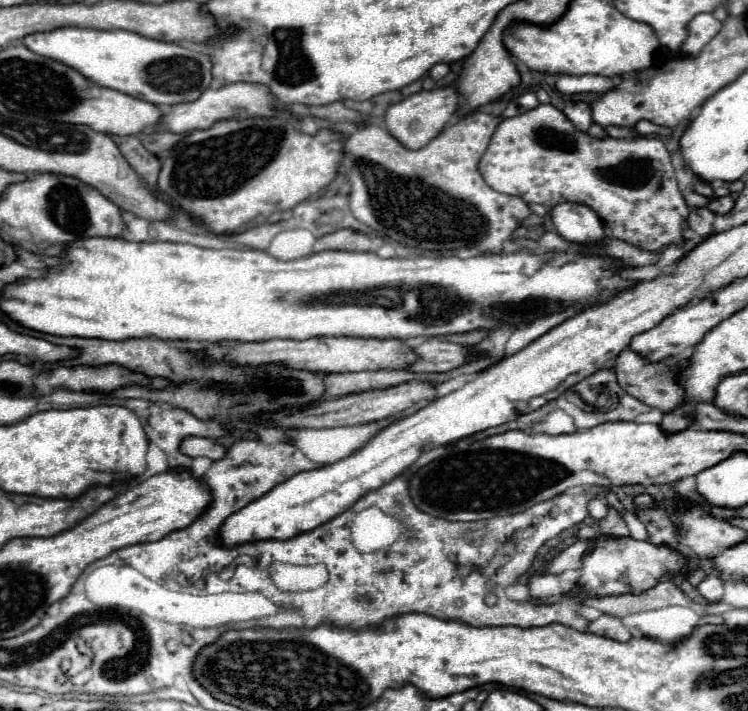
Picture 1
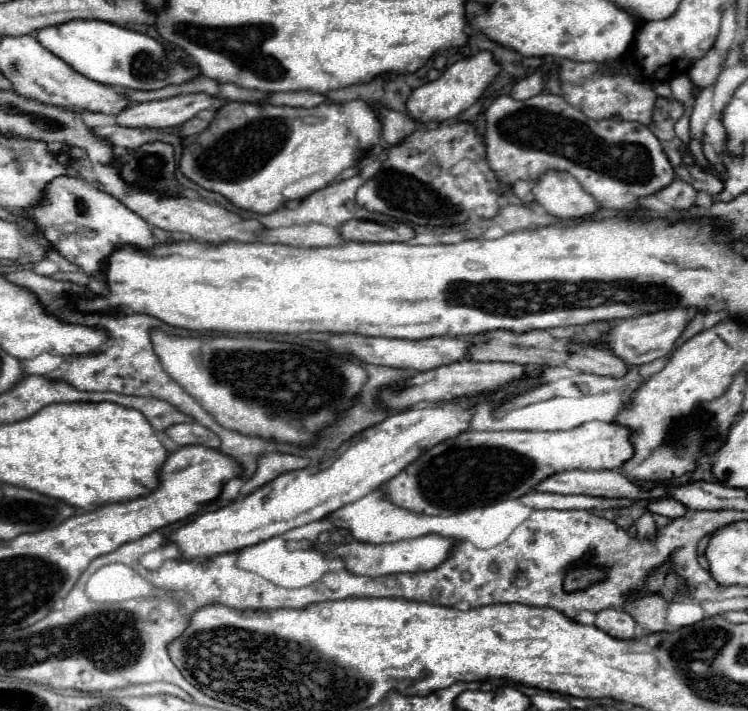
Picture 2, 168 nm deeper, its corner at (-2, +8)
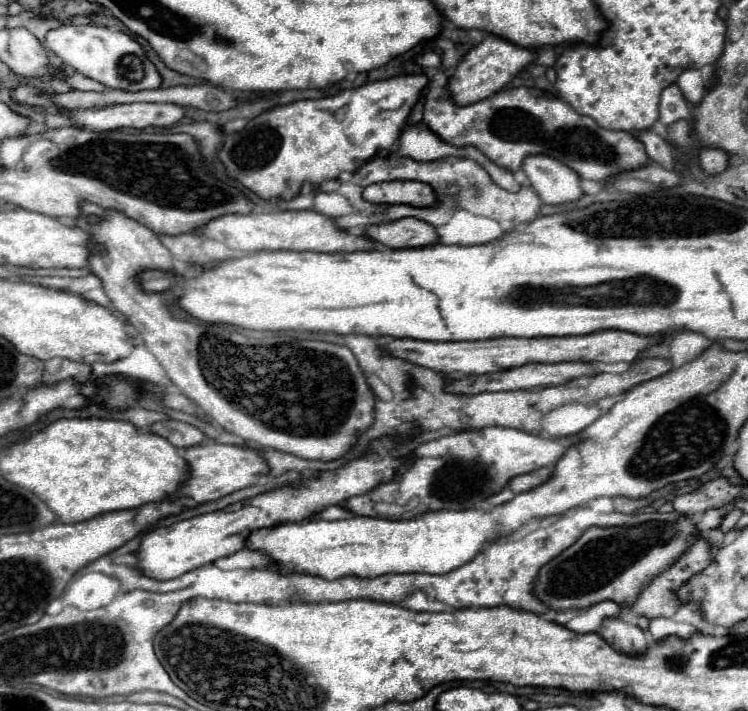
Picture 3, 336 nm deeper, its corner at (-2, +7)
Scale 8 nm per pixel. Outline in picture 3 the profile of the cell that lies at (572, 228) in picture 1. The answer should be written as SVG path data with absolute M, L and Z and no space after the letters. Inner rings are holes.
M528 156L522 164L522 170L526 172L534 192L548 206L576 202L578 198L584 196L582 186L578 186L580 184L578 174L574 174L574 170L570 170L556 158Z

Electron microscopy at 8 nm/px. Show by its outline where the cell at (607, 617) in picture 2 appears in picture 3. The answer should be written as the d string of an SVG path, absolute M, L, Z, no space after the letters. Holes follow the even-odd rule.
M606 618L600 634L614 650L618 650L622 654L634 656L634 654L640 654L648 648L644 630L640 630L634 624L624 622L622 618Z

